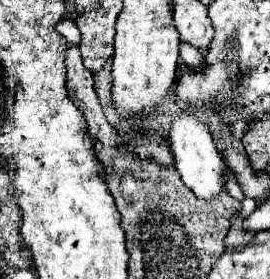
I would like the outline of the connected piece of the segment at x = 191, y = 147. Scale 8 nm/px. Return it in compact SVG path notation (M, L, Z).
M181 111L173 119L173 127L169 131L169 147L171 147L173 159L175 159L175 169L177 169L177 173L181 177L181 181L199 199L209 201L209 199L219 197L219 193L225 191L225 183L223 183L225 161L219 155L219 151L215 149L215 143L213 143L211 135L209 135L207 125L199 123L195 111Z

